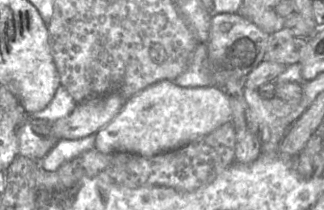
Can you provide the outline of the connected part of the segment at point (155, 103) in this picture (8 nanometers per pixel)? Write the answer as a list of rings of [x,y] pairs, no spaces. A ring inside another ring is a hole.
[[[162,80],[128,98],[119,114],[95,134],[94,148],[104,154],[128,152],[150,157],[184,147],[231,118],[231,98],[220,87],[181,87]]]

